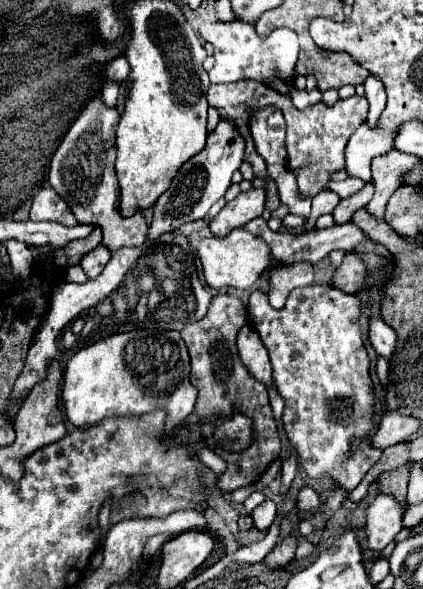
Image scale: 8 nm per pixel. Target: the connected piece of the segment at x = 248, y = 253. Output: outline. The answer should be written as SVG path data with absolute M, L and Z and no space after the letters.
M233 229L225 237L201 239L197 249L199 249L205 281L211 289L221 289L221 287L249 289L257 281L257 277L273 263L269 245L263 239L255 239L251 233L243 229Z

